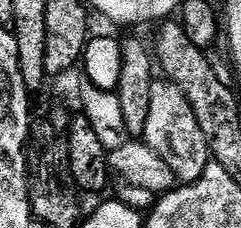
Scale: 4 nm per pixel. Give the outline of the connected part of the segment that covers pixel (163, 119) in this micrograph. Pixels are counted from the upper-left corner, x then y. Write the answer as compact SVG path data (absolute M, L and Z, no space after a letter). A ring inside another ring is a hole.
M154 82L151 86L144 143L162 159L171 177L179 185L191 184L201 178L207 164L211 163L210 147L182 91L169 82L161 83Z

